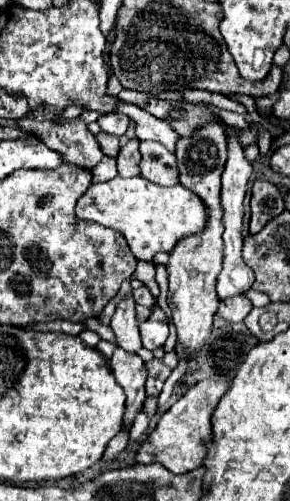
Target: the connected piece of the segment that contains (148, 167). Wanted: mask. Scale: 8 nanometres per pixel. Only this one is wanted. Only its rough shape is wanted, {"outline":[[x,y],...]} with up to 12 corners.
{"outline":[[140,141],[142,177],[178,185],[178,161],[164,145]]}

